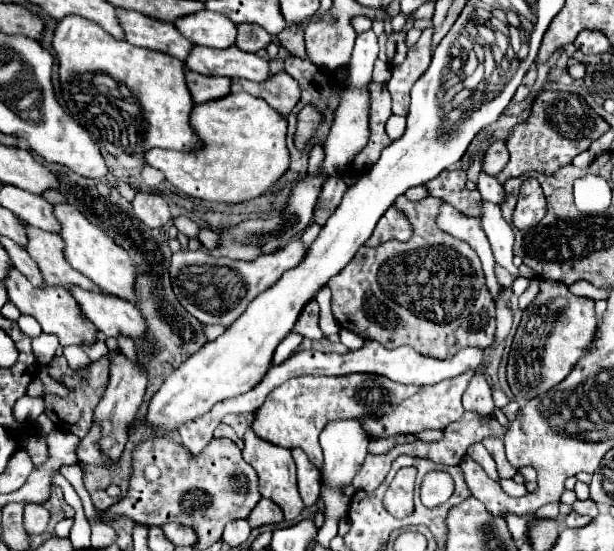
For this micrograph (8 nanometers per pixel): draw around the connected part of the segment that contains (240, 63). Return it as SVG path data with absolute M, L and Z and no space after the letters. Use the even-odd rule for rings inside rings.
M195 45L185 61L185 67L203 75L225 75L229 79L265 81L271 73L267 61L255 53L241 51L239 47L211 49Z

